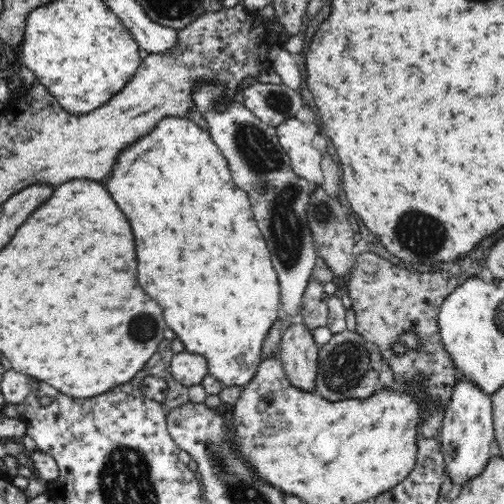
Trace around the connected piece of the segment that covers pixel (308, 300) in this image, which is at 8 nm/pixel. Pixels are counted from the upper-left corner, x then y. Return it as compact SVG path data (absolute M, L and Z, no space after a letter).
M312 279L304 292L304 312L300 322L308 329L328 324L328 299L330 295L324 291L322 282Z

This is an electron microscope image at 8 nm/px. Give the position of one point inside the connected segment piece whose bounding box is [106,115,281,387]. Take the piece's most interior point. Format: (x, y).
(200, 255)

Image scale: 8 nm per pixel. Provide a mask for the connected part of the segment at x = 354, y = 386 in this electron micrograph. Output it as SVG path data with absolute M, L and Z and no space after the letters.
M346 329L331 337L329 342L319 348L314 391L332 402L370 396L380 385L378 376L380 376L383 359L380 348L368 342L356 330Z

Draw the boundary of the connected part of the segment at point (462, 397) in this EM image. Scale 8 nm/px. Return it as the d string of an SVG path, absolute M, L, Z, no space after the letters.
M458 374L440 430L440 445L445 468L448 469L452 481L462 486L466 480L476 476L487 465L488 459L495 451L491 394L480 389L480 385L476 384L472 377Z

